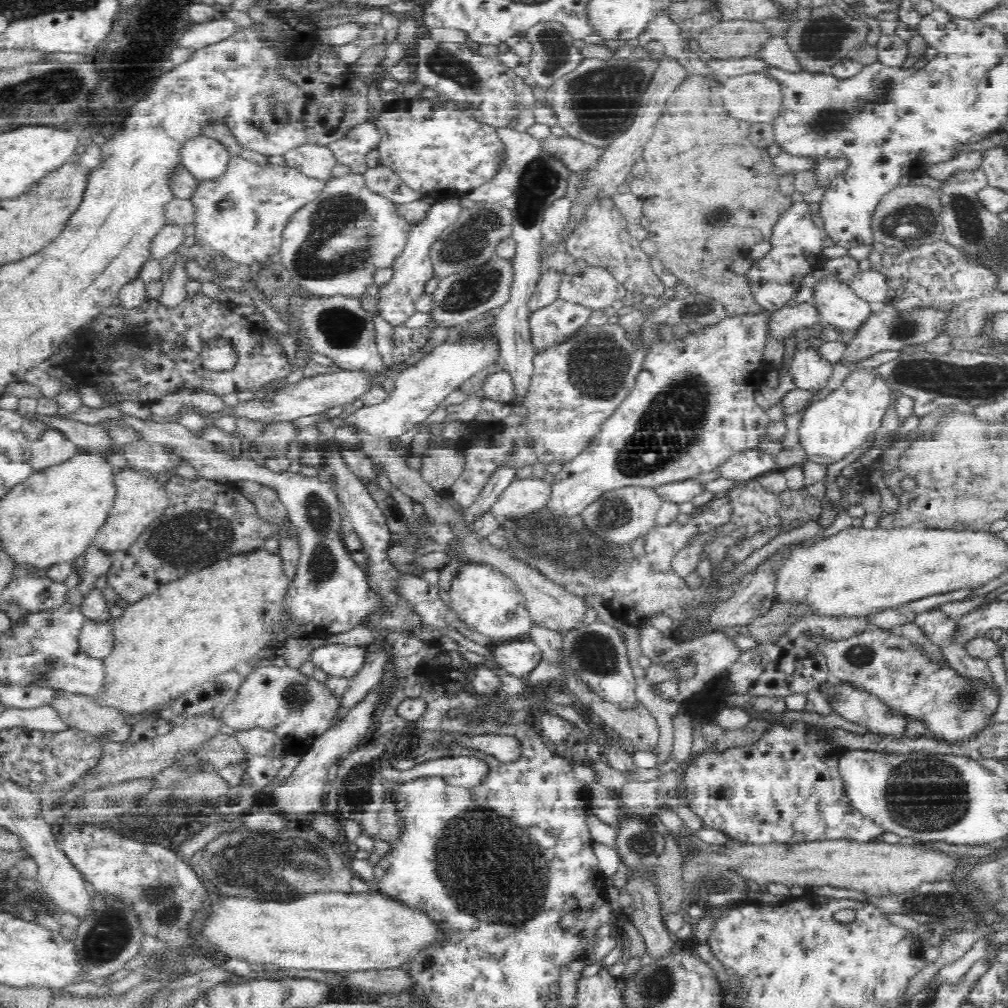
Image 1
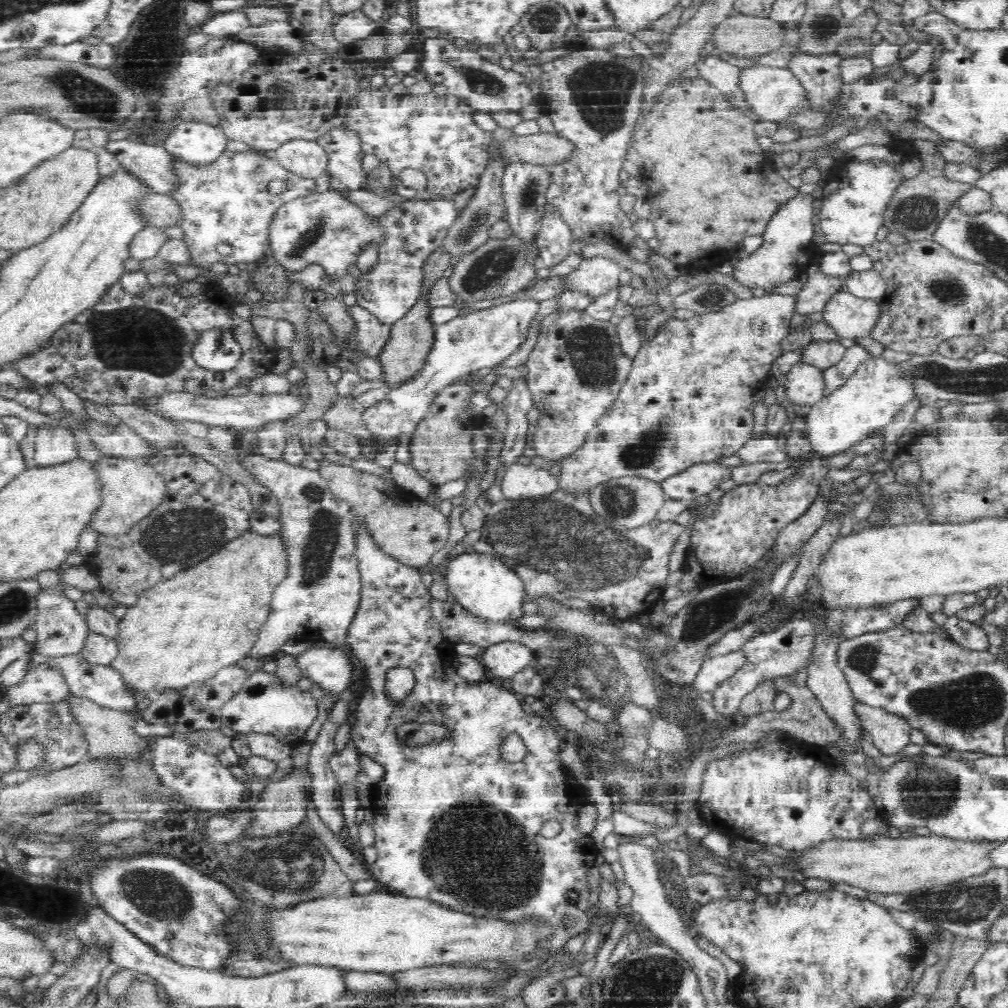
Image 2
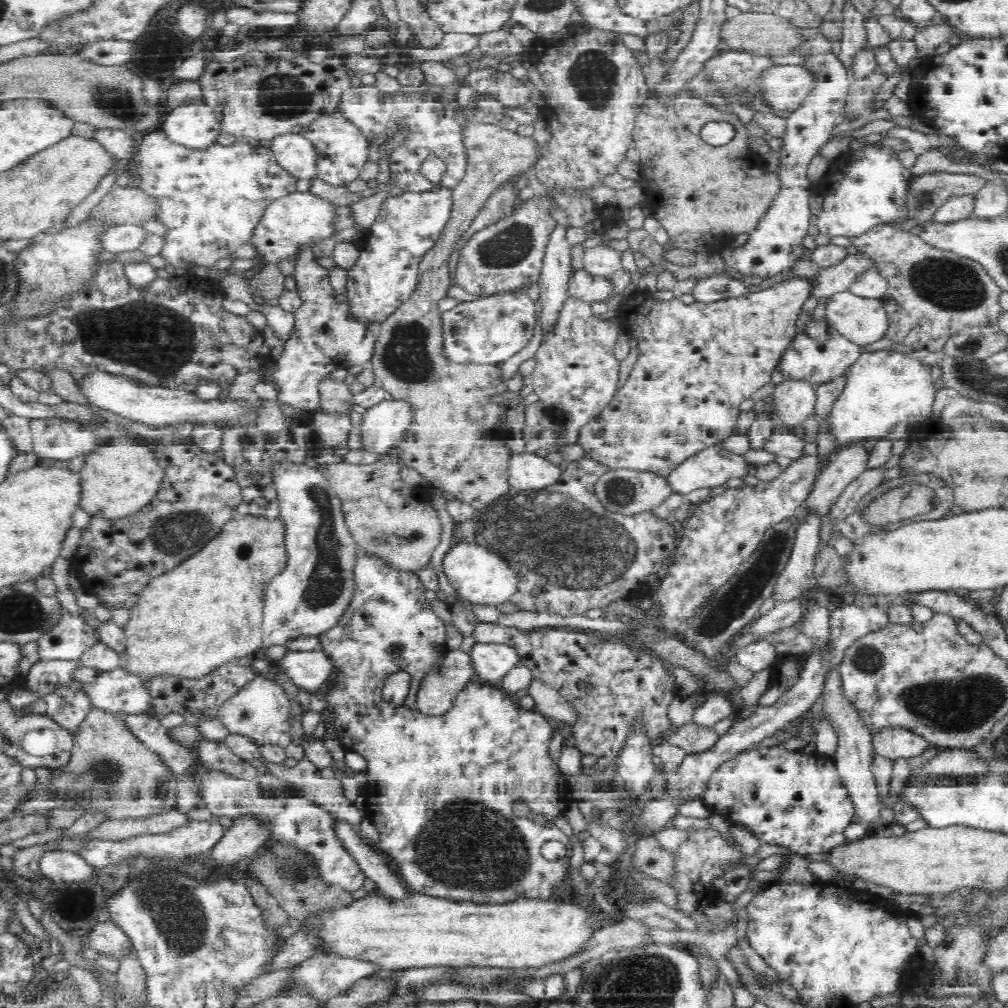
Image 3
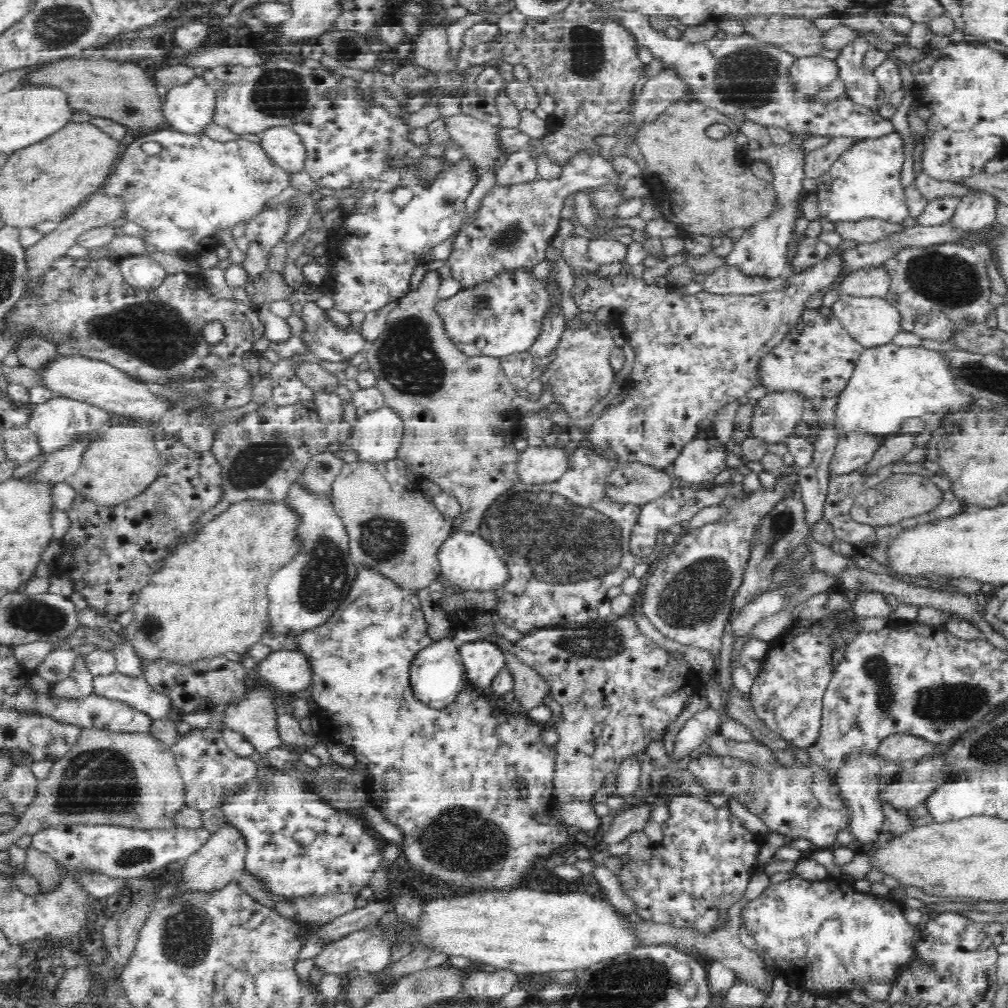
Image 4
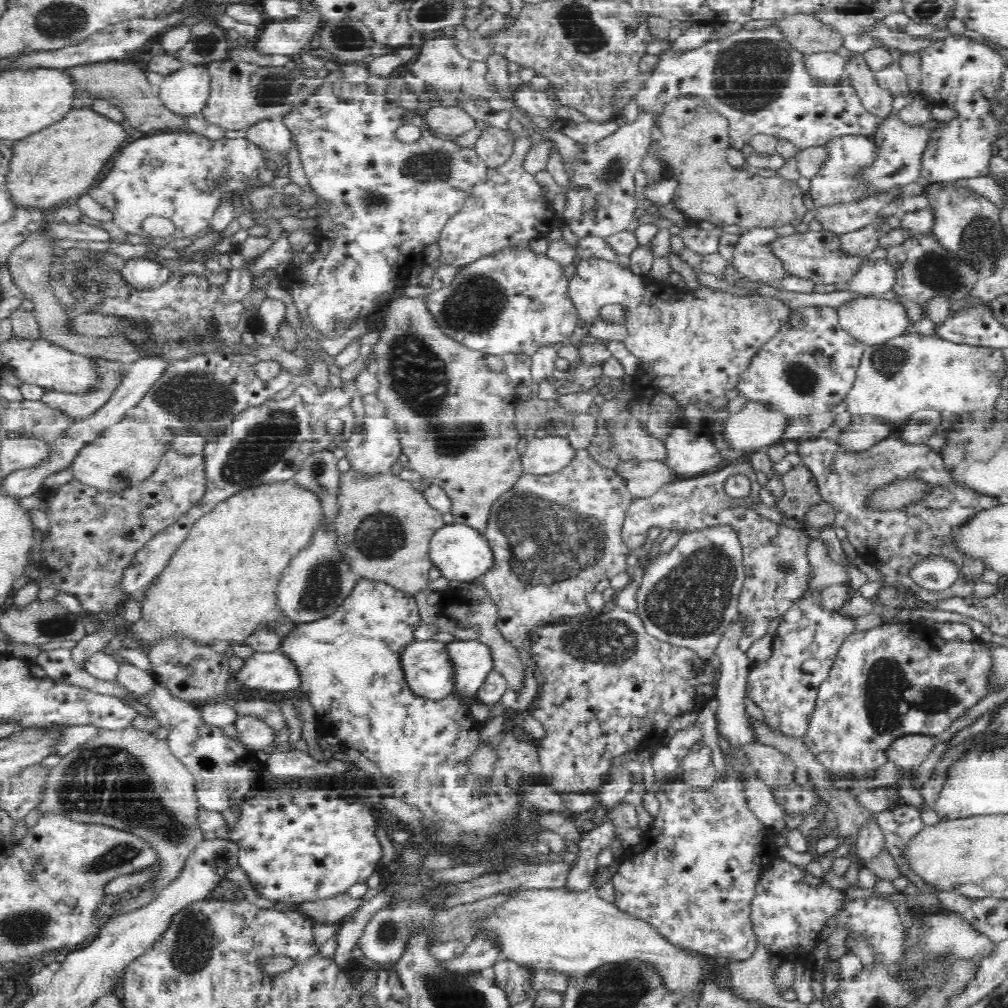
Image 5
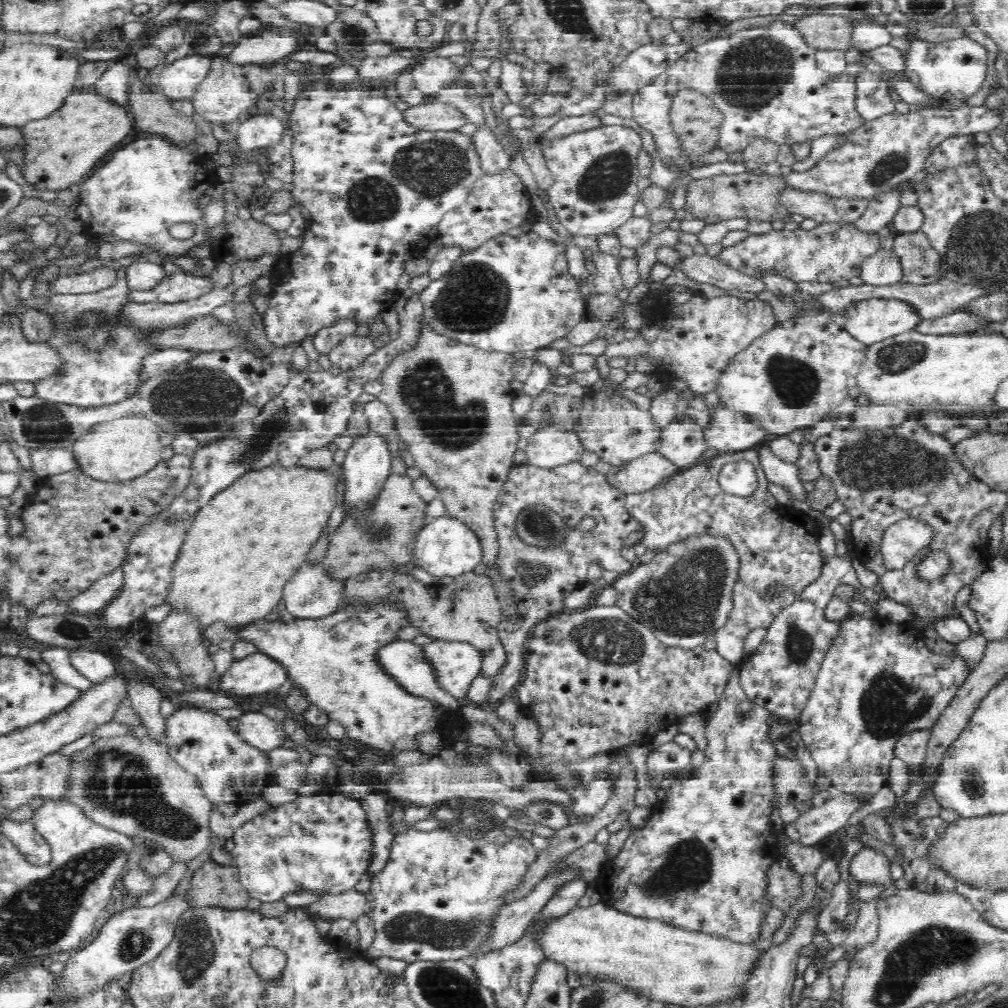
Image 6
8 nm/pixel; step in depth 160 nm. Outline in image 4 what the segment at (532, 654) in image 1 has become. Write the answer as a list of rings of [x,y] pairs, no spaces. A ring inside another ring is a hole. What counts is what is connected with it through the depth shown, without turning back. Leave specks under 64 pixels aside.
[[[485,639],[459,643],[459,651],[466,668],[467,680],[487,690],[508,664],[503,649]]]

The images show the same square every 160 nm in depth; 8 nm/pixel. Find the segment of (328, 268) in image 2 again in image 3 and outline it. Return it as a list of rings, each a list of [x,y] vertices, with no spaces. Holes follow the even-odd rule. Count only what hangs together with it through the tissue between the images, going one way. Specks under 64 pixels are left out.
[[[309,191],[294,192],[294,194],[290,196],[275,200],[274,203],[268,206],[261,223],[255,228],[255,236],[251,244],[258,250],[258,256],[260,256],[260,258],[257,262],[279,263],[280,261],[288,259],[296,261],[304,251],[311,251],[312,246],[316,246],[316,244],[320,244],[320,242],[324,242],[324,240],[330,240],[330,238],[335,240],[337,232],[334,222],[336,222],[336,218],[338,218],[336,212],[338,212],[338,210],[336,210],[336,204],[323,197],[316,196]]]

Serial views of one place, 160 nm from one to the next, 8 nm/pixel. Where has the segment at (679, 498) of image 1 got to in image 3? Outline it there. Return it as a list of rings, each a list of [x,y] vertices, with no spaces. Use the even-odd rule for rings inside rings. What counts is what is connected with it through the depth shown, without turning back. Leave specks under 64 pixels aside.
[[[716,446],[688,458],[665,476],[665,479],[672,493],[685,496],[702,488],[718,488],[727,480],[745,476],[751,468],[753,466],[744,461],[742,456]]]

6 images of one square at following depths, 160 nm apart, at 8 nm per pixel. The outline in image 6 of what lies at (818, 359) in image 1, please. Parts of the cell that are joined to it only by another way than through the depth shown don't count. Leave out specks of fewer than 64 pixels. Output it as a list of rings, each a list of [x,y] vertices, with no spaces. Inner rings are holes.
[[[720,406],[716,411],[718,412],[715,412],[716,414],[712,416],[712,424],[705,428],[705,432],[706,442],[708,442],[710,448],[718,449],[720,453],[744,452],[752,449],[758,450],[762,447],[762,442],[766,440],[766,435],[770,434],[770,432],[758,425],[756,419],[743,412],[720,410]]]

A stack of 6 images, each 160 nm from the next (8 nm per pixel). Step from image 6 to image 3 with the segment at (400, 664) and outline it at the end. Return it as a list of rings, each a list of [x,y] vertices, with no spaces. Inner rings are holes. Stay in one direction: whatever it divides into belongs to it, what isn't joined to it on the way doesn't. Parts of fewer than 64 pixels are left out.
[[[451,650],[445,660],[444,674],[430,676],[417,696],[416,709],[424,716],[444,714],[452,704],[453,697],[465,684],[477,680],[470,653]]]

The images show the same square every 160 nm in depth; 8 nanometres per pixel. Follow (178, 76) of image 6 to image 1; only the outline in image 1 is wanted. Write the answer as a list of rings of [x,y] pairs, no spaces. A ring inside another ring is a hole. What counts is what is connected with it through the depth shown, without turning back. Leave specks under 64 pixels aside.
[[[207,136],[186,144],[182,159],[185,169],[205,183],[222,179],[231,162],[230,153]]]

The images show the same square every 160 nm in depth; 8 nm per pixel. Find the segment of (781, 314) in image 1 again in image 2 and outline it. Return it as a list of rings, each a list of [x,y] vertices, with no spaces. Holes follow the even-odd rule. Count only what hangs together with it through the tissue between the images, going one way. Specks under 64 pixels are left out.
[[[820,271],[811,272],[801,291],[794,297],[792,314],[808,317],[814,312],[823,312],[828,298],[843,287],[843,283],[834,277],[826,276]]]

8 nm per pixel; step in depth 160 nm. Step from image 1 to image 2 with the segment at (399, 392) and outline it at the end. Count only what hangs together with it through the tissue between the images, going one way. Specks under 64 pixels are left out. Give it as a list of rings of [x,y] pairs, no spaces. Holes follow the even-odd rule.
[[[521,298],[497,304],[485,311],[477,311],[467,317],[456,317],[453,321],[435,328],[432,346],[424,358],[424,364],[414,376],[390,388],[387,396],[377,404],[366,408],[361,414],[364,425],[380,440],[396,441],[401,434],[414,431],[428,416],[441,394],[450,387],[462,384],[470,374],[492,369],[508,359],[525,341],[531,320],[540,310],[540,300]]]

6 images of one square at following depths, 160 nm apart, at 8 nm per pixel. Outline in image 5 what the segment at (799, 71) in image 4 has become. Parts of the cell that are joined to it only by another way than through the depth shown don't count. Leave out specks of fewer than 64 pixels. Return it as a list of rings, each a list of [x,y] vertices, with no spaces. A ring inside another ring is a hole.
[[[818,52],[805,55],[804,67],[812,79],[824,85],[839,84],[845,74],[845,58],[832,52]]]

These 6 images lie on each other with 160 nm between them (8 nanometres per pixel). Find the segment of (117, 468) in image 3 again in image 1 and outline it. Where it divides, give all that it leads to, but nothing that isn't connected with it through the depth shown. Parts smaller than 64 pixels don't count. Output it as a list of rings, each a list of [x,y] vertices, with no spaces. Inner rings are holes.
[[[122,469],[115,476],[117,495],[107,524],[96,535],[93,545],[96,550],[110,556],[130,550],[140,536],[147,532],[148,526],[164,515],[169,505],[168,495],[154,477],[144,477],[133,469]]]

